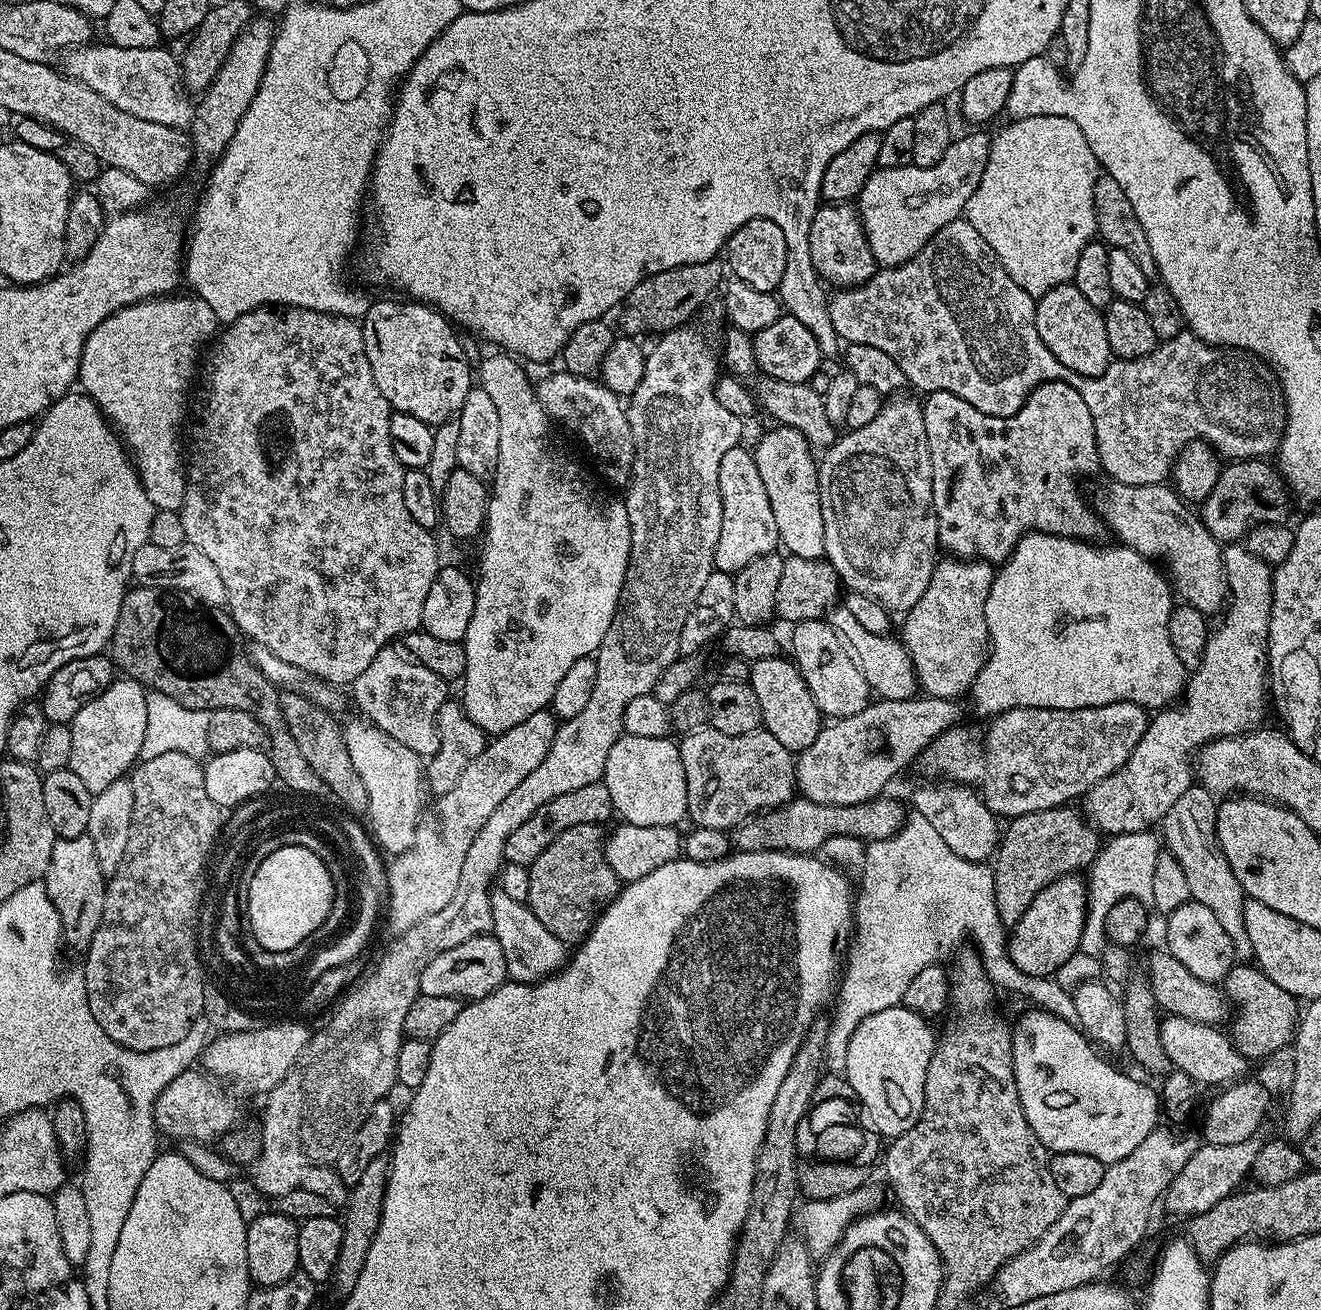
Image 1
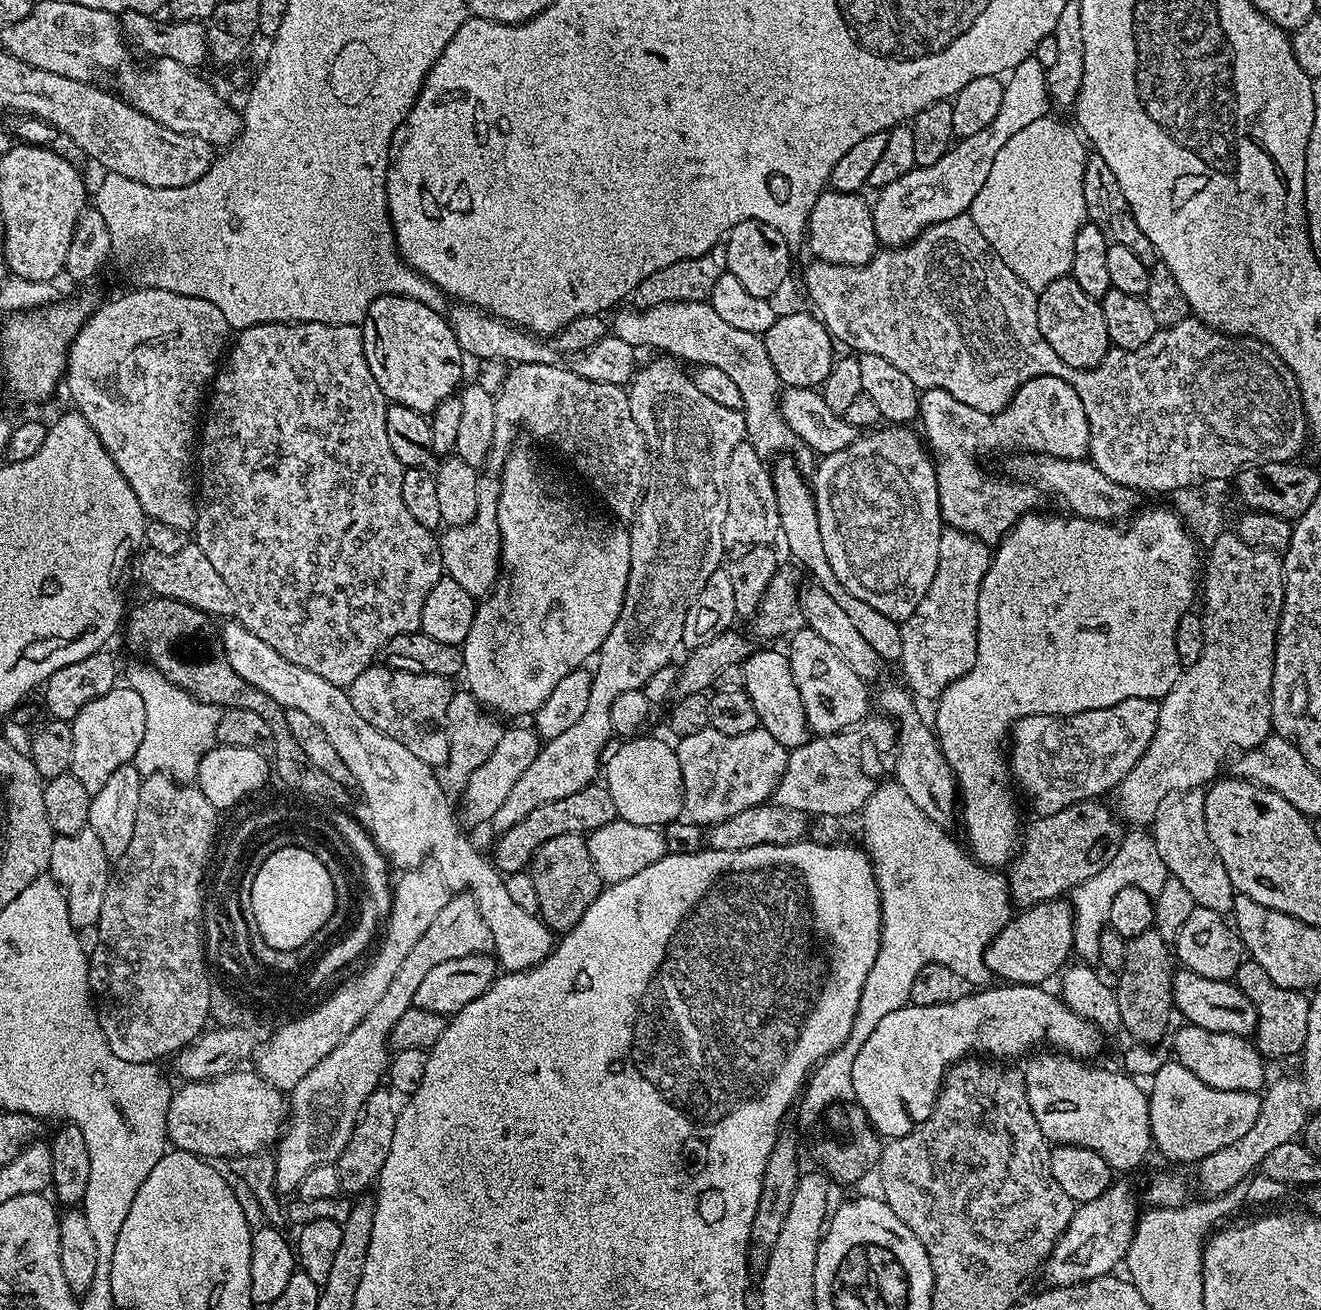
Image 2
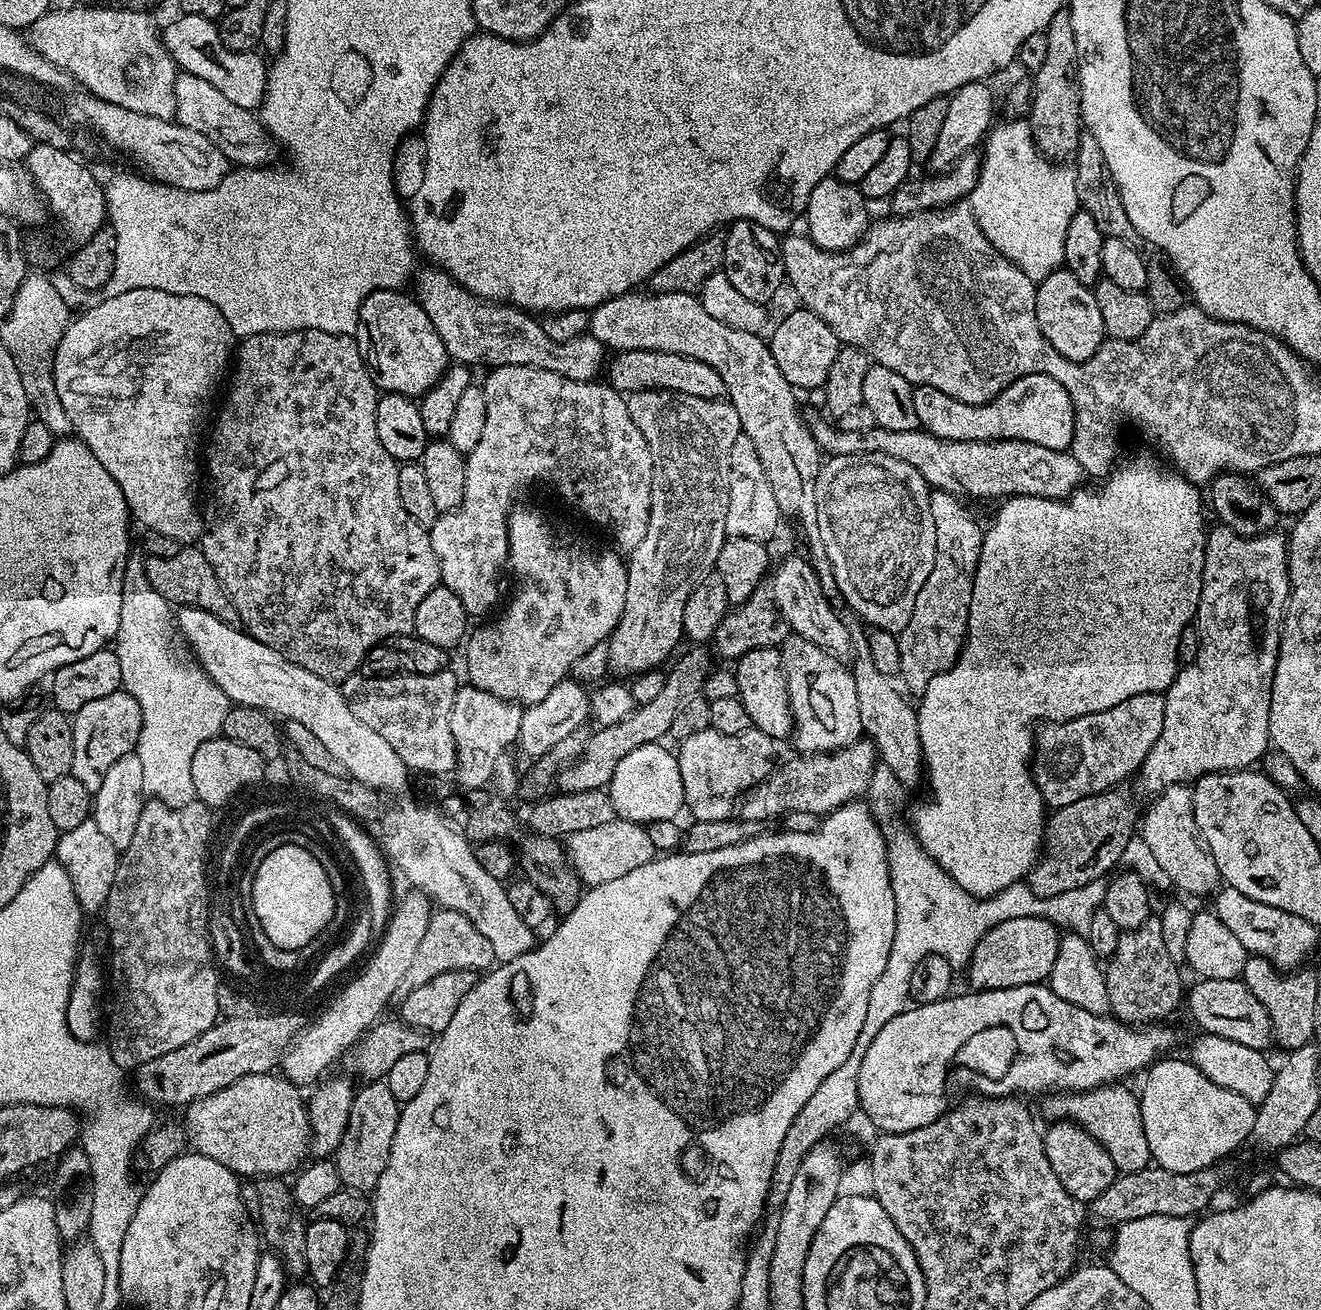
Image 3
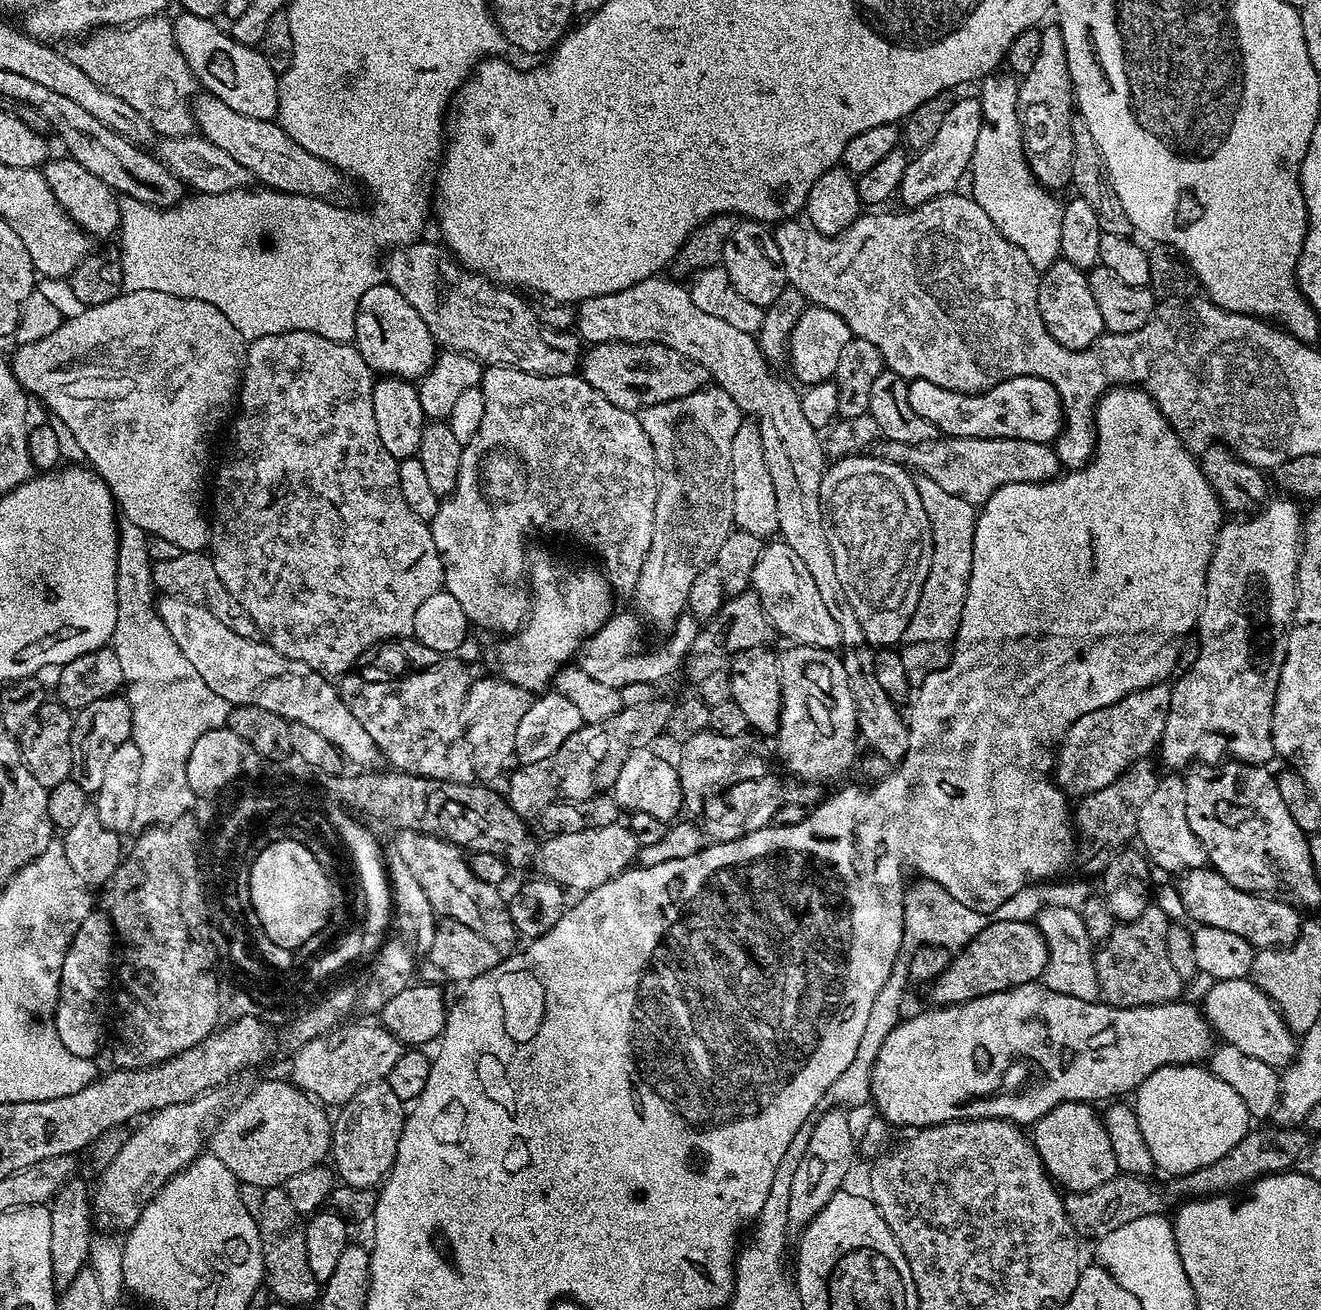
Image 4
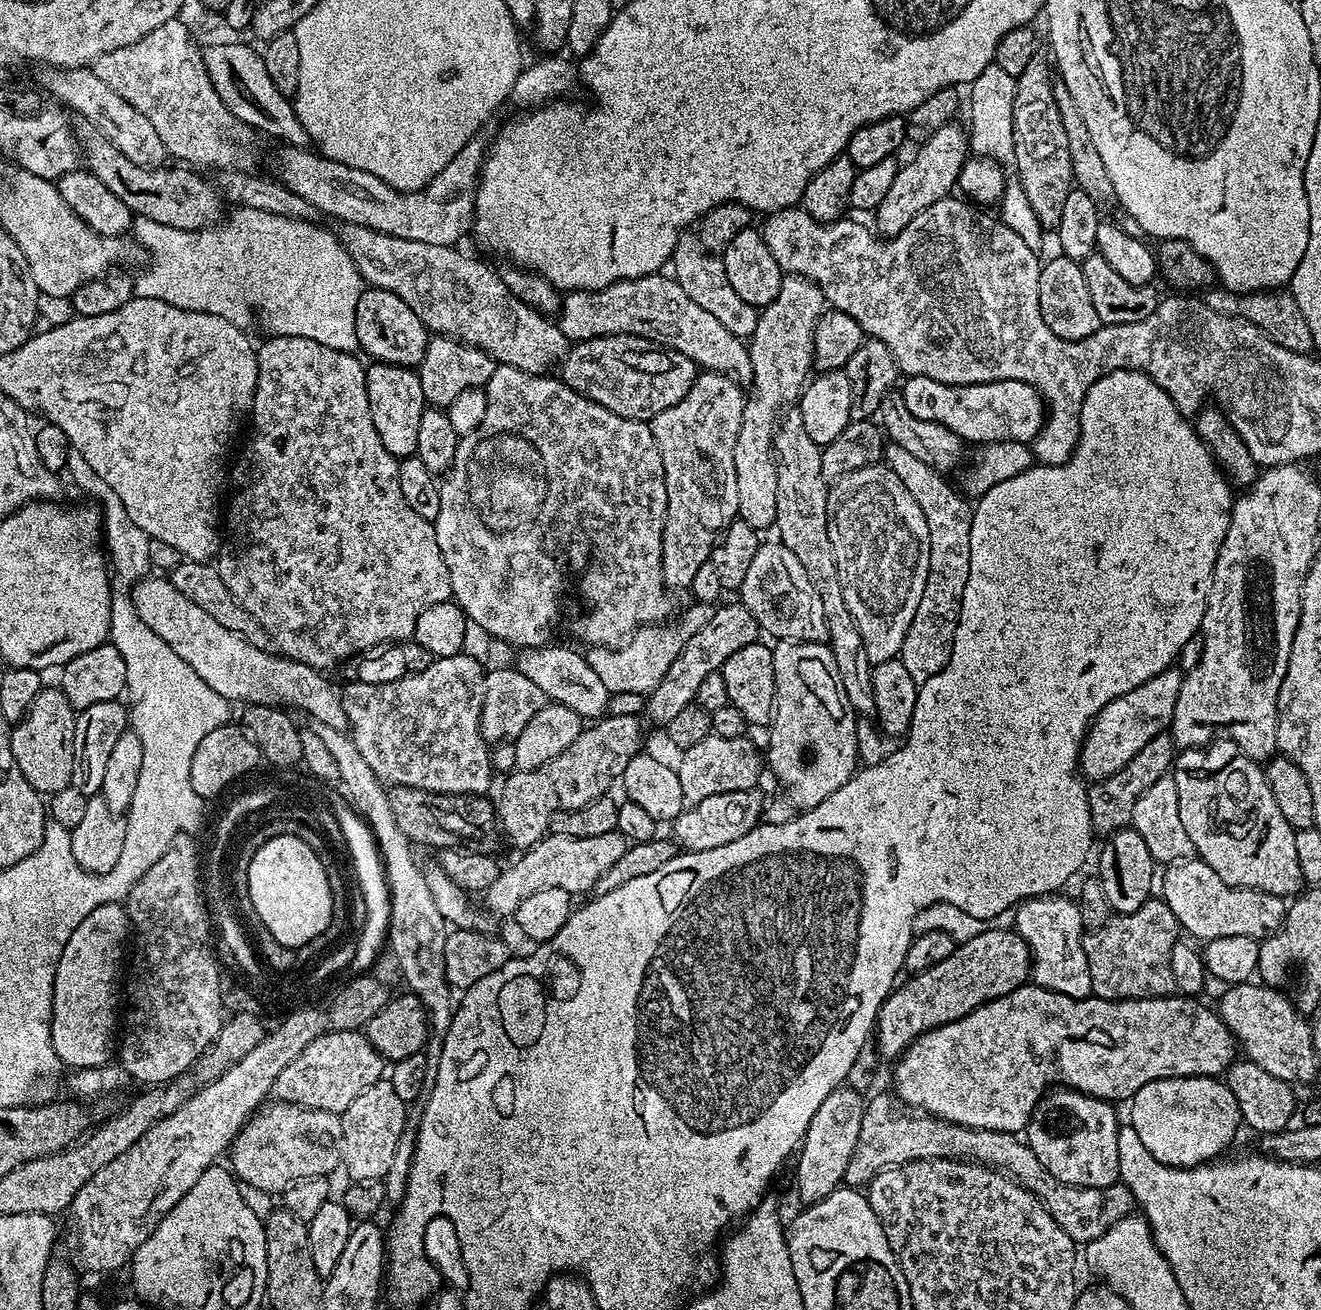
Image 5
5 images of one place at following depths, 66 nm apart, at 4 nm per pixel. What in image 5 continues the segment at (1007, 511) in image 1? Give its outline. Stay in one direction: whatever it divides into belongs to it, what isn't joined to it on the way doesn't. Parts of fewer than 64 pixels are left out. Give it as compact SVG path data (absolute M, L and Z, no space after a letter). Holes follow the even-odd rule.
M909 376L903 382L904 401L910 414L946 426L969 445L993 444L1003 440L1028 444L1043 433L1046 419L1044 398L1026 382L1003 380L985 384L947 384L921 376Z

